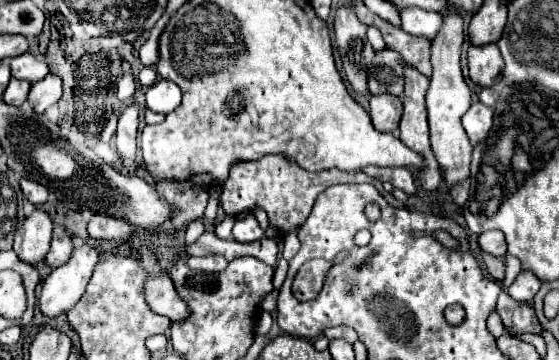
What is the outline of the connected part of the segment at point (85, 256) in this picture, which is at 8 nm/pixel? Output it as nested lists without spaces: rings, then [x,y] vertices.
[[[80,242],[74,248],[72,258],[64,266],[52,270],[44,280],[38,300],[42,314],[48,318],[56,318],[74,308],[74,304],[82,298],[82,292],[86,290],[96,262],[98,252],[92,250],[86,242]]]

